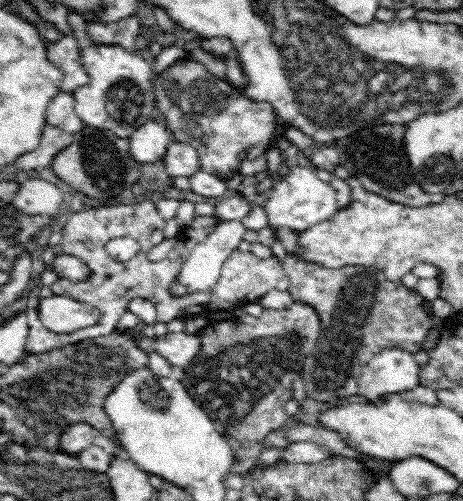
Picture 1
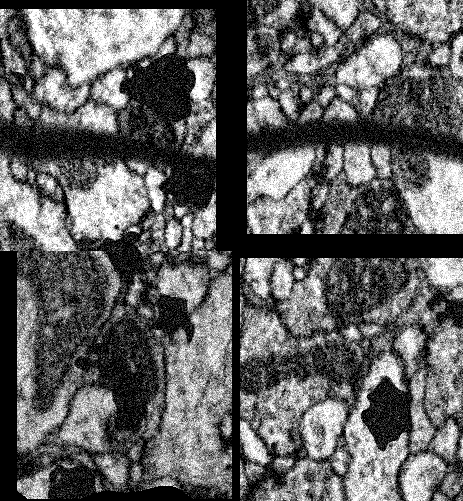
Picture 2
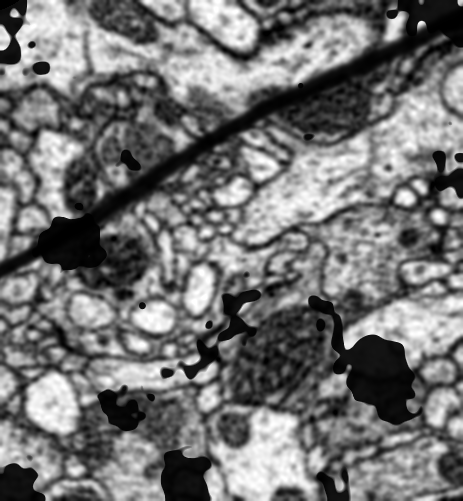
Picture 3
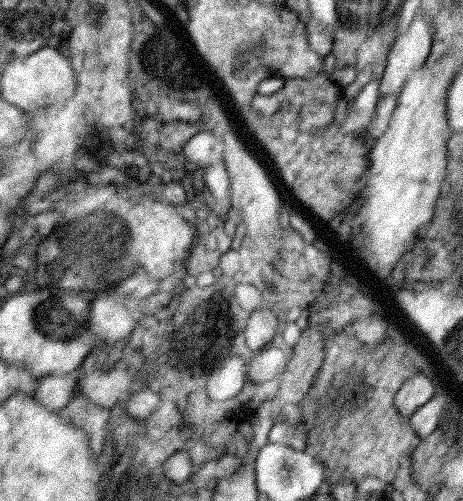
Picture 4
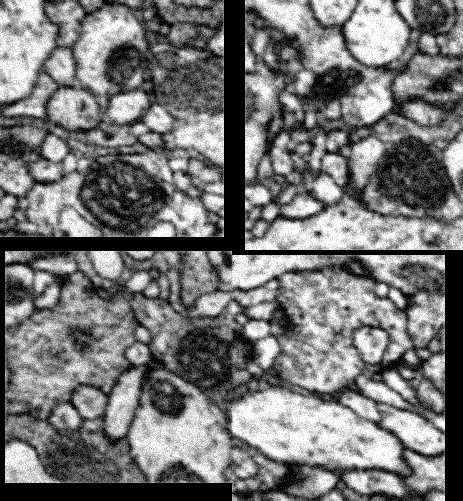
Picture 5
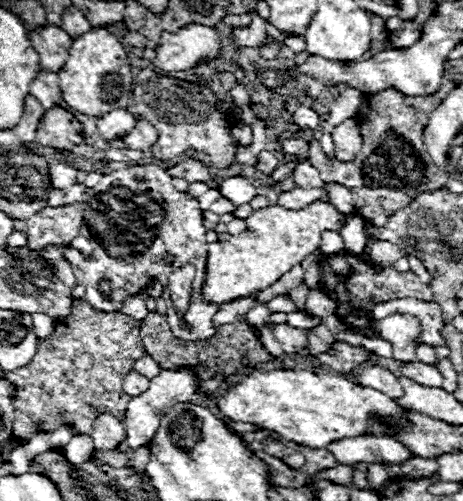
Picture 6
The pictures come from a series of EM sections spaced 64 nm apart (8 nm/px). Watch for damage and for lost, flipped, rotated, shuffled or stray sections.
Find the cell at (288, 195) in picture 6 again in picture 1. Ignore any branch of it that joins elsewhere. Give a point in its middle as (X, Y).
(235, 208)

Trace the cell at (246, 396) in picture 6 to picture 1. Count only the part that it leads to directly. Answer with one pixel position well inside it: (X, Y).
(397, 430)

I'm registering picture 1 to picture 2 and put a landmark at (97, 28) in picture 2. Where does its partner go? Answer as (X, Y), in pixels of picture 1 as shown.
(8, 84)

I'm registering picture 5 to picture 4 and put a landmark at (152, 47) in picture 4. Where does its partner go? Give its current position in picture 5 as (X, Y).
(416, 151)

